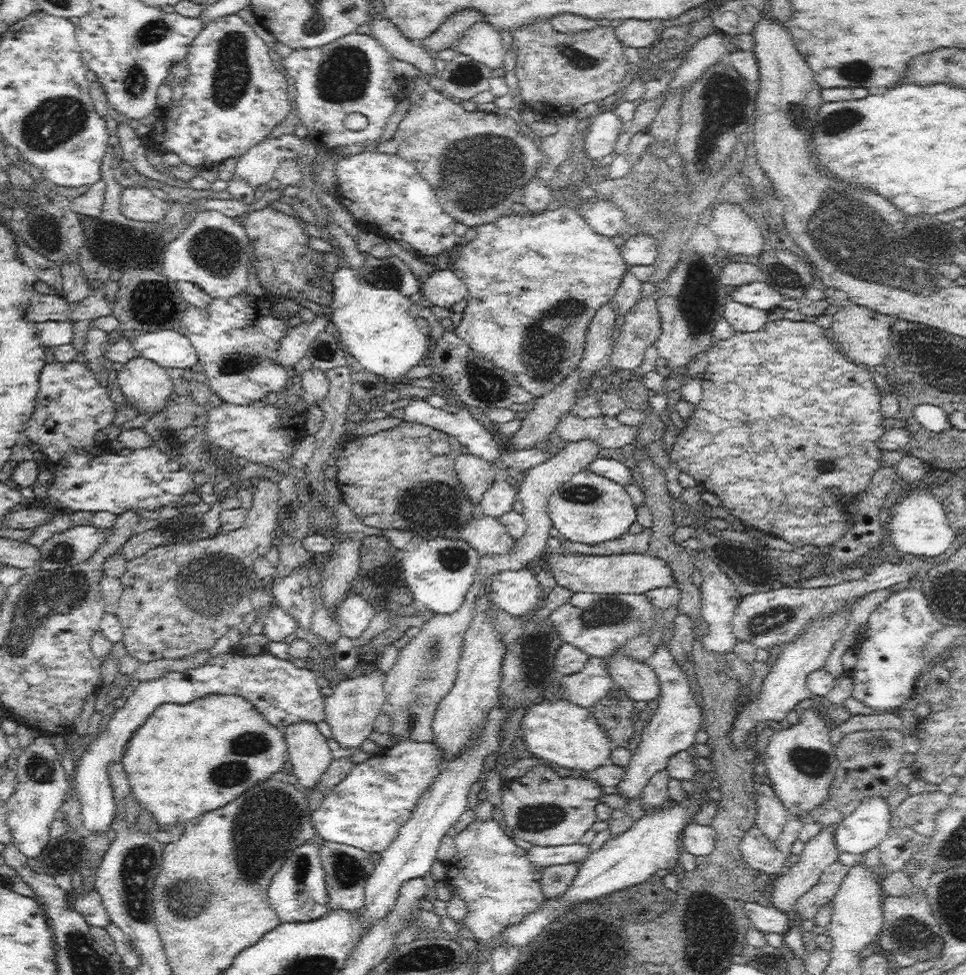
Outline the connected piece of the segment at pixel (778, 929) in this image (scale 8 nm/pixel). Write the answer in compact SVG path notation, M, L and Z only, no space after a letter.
M746 902L743 909L752 926L762 931L764 935L776 933L784 936L790 927L791 915L780 911L772 904L762 906L754 902Z

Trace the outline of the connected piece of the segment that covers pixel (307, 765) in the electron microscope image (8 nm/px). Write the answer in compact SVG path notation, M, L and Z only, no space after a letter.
M308 721L295 722L283 729L293 774L300 787L309 792L316 788L333 760L328 738L320 733L316 723Z

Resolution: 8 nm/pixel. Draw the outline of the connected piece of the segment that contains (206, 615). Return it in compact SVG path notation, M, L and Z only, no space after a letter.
M263 473L257 481L254 503L242 529L220 531L219 535L213 538L196 542L161 545L127 562L126 572L120 578L123 594L115 614L123 628L121 641L130 656L142 663L165 658L189 657L199 650L212 648L215 642L228 632L230 626L224 622L224 616L228 616L234 610L234 606L240 602L244 594L254 592L254 558L266 555L270 551L277 530L277 503L280 499L277 479L271 474Z

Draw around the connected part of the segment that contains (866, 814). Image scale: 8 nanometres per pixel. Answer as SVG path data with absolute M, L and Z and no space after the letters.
M880 796L864 798L860 806L836 824L834 843L840 852L865 854L878 846L890 832L890 809Z

